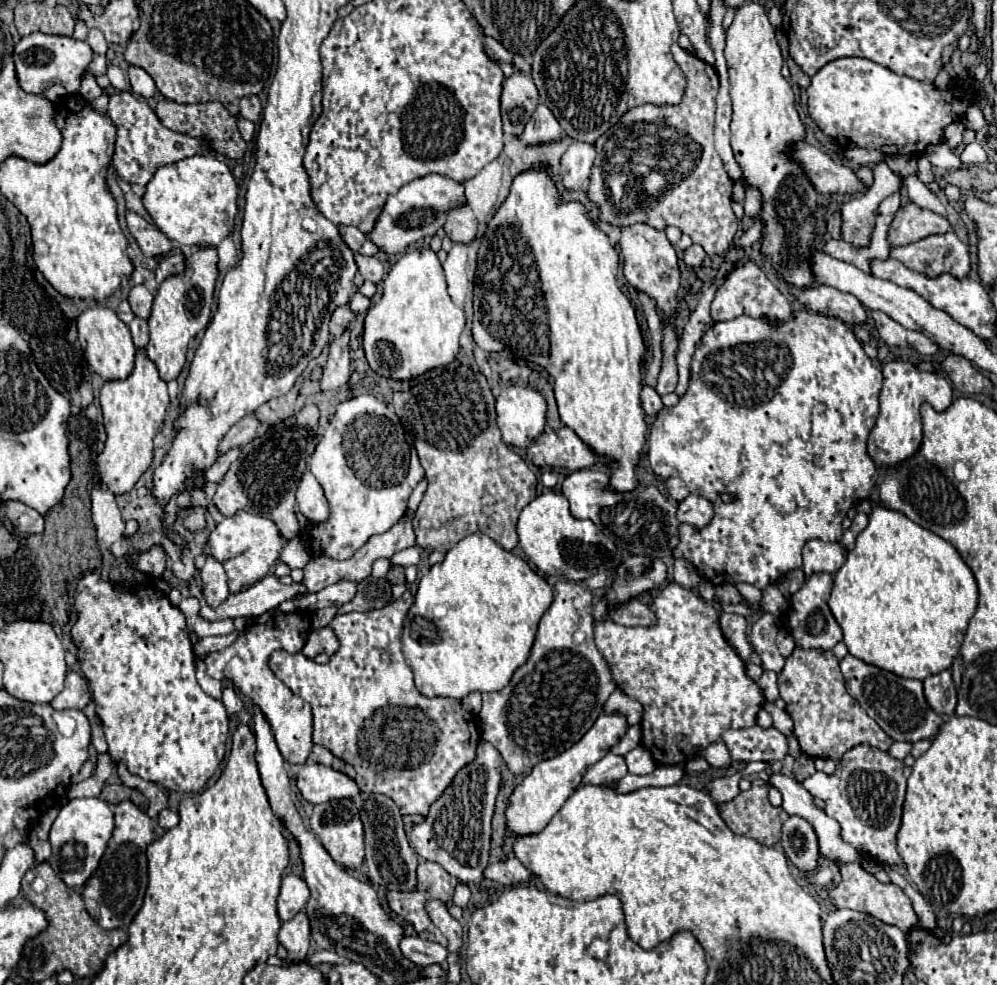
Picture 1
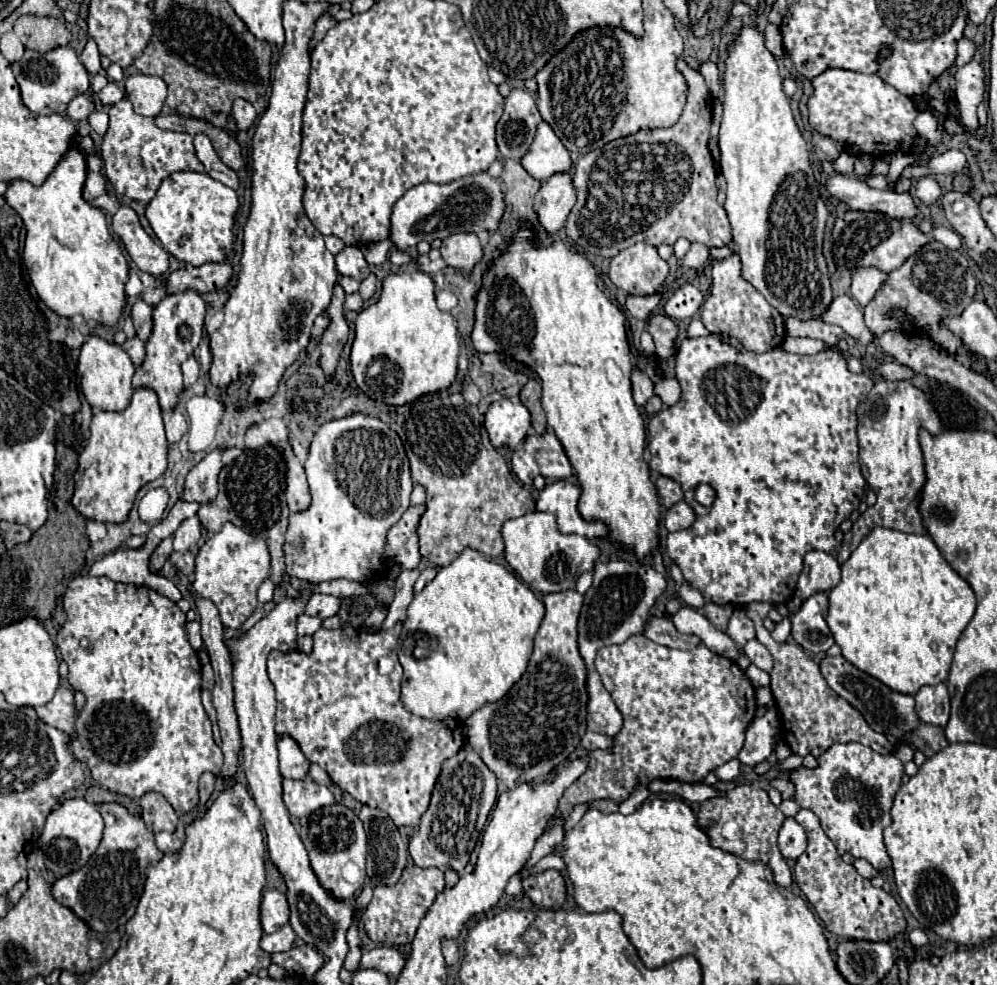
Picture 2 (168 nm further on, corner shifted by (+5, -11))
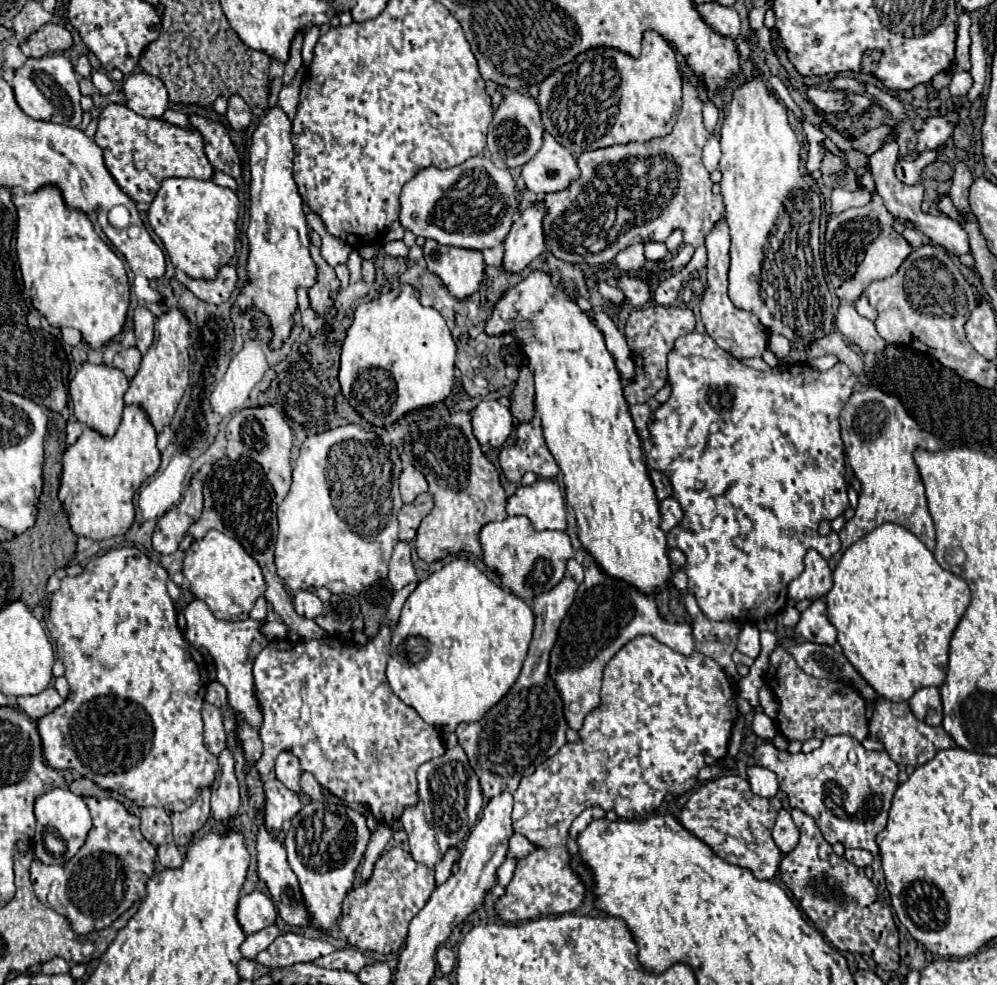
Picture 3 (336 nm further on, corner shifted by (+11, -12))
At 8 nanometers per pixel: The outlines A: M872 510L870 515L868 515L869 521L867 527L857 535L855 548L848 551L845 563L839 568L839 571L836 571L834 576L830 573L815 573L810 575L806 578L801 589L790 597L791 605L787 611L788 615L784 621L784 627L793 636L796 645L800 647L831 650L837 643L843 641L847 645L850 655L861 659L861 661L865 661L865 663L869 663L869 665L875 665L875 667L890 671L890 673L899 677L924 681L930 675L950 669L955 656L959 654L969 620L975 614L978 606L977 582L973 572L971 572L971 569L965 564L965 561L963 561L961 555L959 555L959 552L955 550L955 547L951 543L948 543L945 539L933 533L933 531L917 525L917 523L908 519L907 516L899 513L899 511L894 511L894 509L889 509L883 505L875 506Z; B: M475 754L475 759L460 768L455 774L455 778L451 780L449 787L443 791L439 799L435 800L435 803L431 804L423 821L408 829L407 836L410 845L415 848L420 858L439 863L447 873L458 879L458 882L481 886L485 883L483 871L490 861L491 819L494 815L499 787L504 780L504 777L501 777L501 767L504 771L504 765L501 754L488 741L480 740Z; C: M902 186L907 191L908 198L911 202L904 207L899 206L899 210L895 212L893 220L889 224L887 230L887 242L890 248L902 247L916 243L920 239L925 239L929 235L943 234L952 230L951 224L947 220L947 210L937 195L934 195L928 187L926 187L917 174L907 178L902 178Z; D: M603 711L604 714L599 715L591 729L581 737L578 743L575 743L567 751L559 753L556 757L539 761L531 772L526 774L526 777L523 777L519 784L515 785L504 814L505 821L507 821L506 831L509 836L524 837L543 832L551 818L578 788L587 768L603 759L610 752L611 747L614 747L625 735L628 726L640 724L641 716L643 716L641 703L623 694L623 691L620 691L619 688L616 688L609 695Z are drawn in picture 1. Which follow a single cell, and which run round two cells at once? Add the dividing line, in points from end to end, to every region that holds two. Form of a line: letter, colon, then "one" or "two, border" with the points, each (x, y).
A: two, border (833, 576), (832, 587), (826, 603), (841, 629), (842, 640)
B: one
C: two, border (911, 202), (928, 208), (945, 217)
D: two, border (604, 714), (618, 714), (628, 725)

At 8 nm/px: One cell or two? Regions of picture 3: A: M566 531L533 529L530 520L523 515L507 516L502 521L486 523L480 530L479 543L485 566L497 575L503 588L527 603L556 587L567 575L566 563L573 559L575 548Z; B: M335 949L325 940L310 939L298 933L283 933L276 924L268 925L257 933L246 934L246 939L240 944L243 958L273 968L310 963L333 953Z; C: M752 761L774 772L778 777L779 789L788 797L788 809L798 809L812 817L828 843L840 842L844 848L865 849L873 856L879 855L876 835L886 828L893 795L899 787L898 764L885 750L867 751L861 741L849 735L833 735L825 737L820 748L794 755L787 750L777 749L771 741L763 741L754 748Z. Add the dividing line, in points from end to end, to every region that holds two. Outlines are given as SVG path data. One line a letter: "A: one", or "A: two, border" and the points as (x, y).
A: one
B: two, border (280, 931), (268, 945), (255, 959)
C: one

